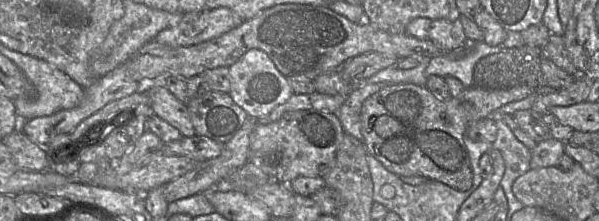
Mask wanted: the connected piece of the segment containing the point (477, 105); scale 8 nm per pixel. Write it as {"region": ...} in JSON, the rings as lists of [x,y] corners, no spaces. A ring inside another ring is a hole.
{"region":[[[393,84],[363,102],[360,112],[362,142],[368,154],[399,177],[421,176],[467,191],[472,186],[472,167],[464,142],[468,127],[502,106],[534,93],[535,90],[527,87],[482,89],[472,86],[458,96],[442,100],[424,86]]]}

